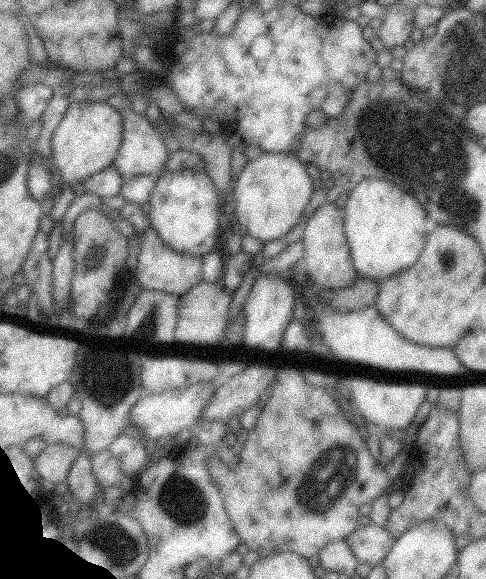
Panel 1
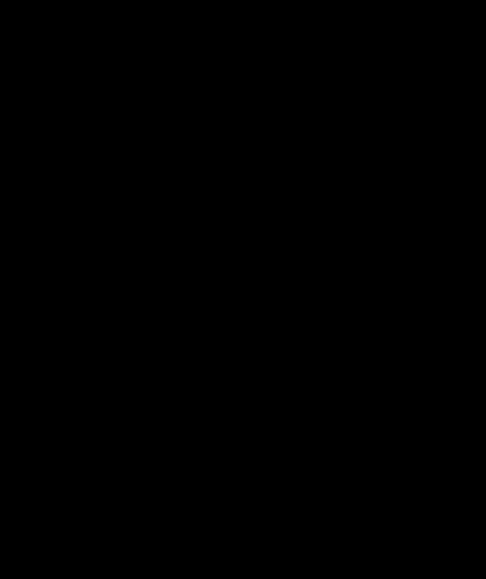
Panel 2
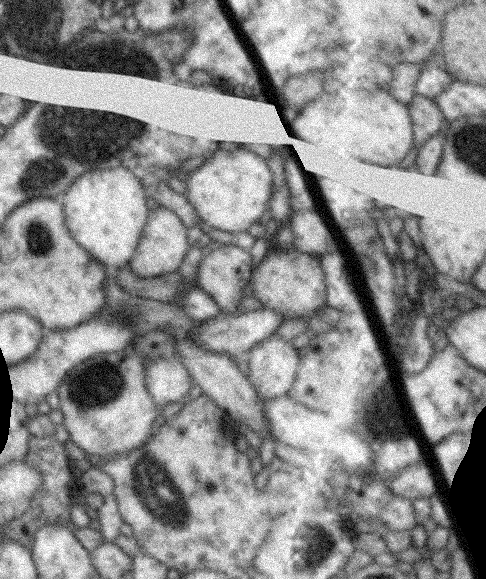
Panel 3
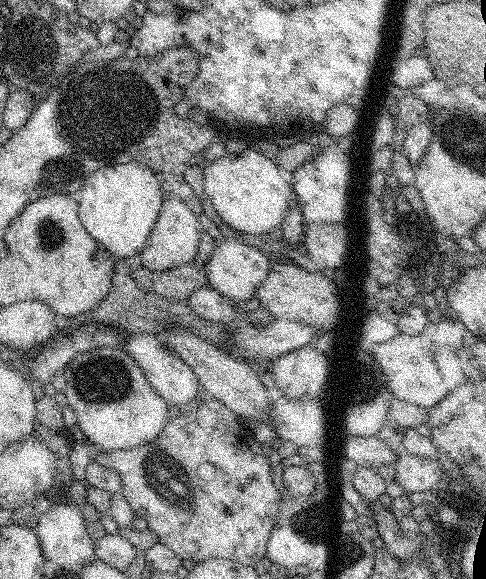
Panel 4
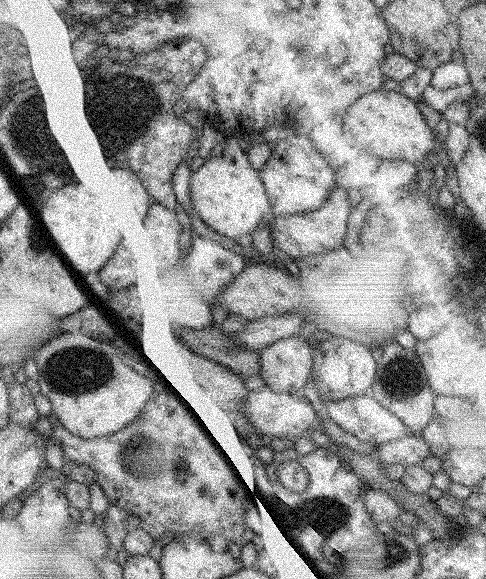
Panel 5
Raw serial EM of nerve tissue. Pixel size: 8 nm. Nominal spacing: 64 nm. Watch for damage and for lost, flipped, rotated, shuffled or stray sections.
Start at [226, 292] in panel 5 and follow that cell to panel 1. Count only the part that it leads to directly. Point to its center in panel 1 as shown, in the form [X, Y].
[203, 314]

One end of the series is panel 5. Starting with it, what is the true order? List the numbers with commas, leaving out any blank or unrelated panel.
5, 4, 3, 1

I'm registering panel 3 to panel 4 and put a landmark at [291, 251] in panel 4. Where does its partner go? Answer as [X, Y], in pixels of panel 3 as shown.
[276, 238]

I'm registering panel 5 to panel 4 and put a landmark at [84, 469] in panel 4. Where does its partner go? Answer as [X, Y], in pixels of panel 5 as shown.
[60, 463]

